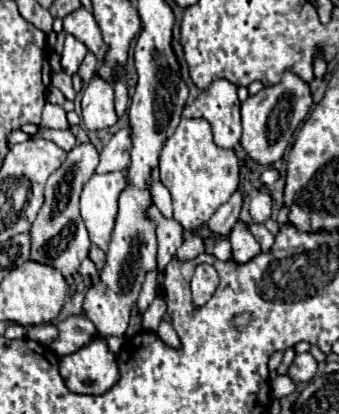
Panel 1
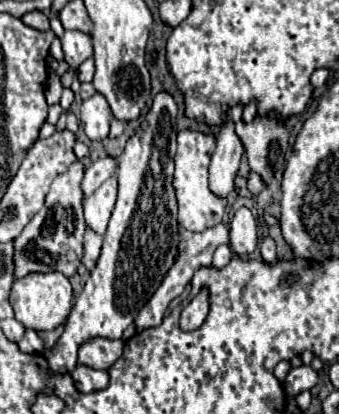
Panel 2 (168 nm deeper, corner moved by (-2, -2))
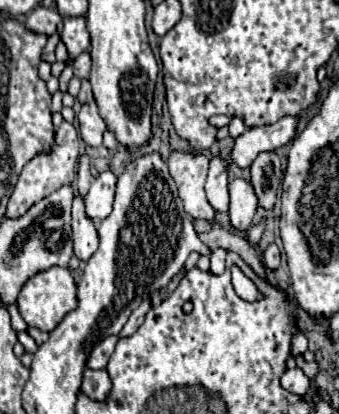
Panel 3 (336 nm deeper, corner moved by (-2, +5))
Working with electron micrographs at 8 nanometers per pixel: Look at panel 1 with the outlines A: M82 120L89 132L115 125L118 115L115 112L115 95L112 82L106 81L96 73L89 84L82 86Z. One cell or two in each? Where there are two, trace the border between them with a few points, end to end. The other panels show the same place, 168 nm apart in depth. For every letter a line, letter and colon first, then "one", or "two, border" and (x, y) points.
A: one

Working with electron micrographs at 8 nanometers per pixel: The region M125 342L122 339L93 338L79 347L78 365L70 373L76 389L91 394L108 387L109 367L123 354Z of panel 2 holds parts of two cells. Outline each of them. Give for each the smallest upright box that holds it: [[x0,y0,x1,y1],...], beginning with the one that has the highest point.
[[78,337,124,371],[70,365,109,394]]

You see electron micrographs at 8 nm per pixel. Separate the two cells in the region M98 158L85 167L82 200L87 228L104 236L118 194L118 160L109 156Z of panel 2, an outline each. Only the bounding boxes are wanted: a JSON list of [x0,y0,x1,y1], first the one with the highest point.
[[82,156,118,200],[83,174,118,236]]

